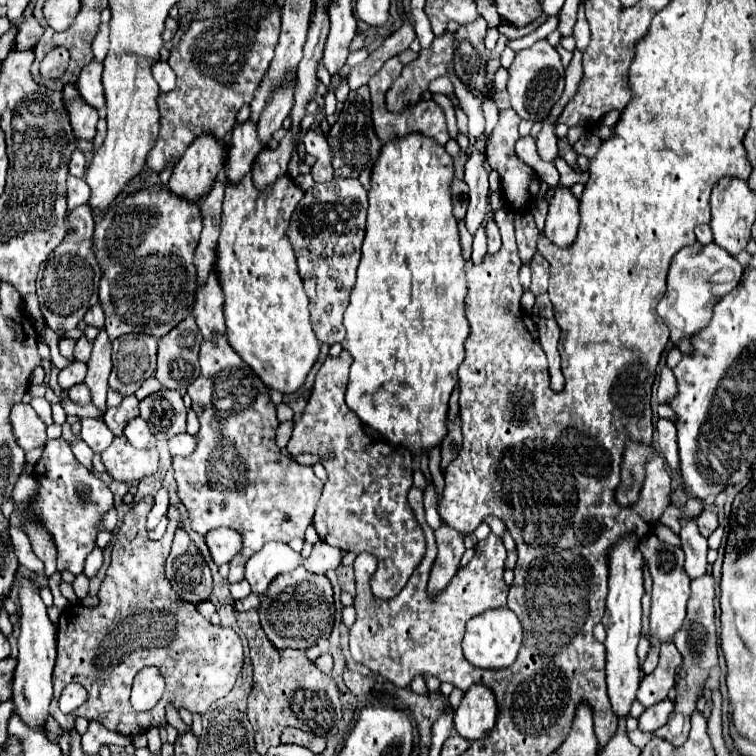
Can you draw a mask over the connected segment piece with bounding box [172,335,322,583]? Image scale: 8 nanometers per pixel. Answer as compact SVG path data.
M216 335L216 341L202 343L200 367L200 377L188 385L192 409L200 419L200 431L196 435L198 447L190 457L172 457L172 467L178 481L178 495L190 515L194 531L208 533L212 527L232 527L244 537L242 551L230 561L228 581L236 583L244 579L246 561L260 551L264 543L290 543L292 539L304 539L304 531L314 517L316 501L322 493L322 481L314 475L312 465L300 465L280 451L274 441L280 421L276 419L276 407L268 395L270 389L230 347L224 335Z

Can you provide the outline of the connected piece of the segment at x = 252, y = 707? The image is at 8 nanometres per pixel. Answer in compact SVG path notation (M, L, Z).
M256 609L236 613L236 621L248 639L250 659L254 669L254 683L248 697L246 713L256 733L256 751L264 755L268 747L278 745L284 727L296 727L318 737L336 735L338 725L342 721L340 691L336 687L336 681L330 675L324 675L306 657L304 651L272 649L272 643L268 641L268 637L260 627Z

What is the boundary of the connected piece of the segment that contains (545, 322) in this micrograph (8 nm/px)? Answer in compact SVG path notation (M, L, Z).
M534 317L536 325L538 325L538 333L540 333L540 345L548 357L550 363L550 387L560 393L564 389L564 377L560 371L560 353L558 353L558 339L560 339L560 327L556 325L554 319L540 319Z

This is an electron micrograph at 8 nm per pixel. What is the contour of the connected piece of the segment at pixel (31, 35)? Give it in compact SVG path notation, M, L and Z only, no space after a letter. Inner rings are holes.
M26 17L22 23L20 23L20 33L18 33L18 39L16 39L16 49L18 51L24 51L24 49L32 49L38 39L42 37L44 29L42 25L36 21L36 17Z

